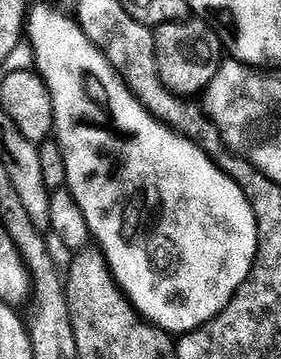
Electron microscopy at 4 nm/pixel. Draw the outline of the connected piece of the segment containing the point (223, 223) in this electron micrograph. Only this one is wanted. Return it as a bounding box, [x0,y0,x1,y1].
[65,110,258,334]

